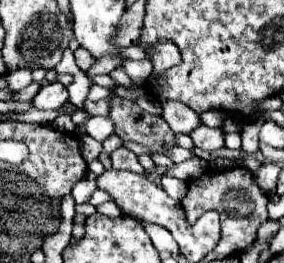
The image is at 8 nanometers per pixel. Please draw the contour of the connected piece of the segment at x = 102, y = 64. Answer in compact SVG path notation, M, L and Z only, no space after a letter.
M102 57L102 59L98 59L88 71L86 71L86 75L88 75L88 79L92 81L96 75L100 75L100 73L110 73L110 71L114 71L116 67L118 67L118 61L120 61L120 65L122 65L122 59L120 57Z

